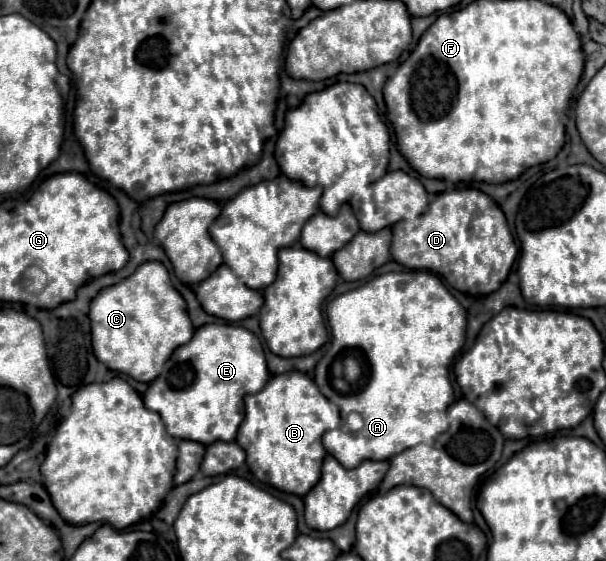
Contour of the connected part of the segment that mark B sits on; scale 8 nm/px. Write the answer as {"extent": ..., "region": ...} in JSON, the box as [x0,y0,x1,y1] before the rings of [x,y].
{"extent":[237,372,339,496],"region":[[[299,372],[271,376],[259,394],[247,394],[245,418],[237,432],[237,444],[247,452],[247,464],[257,480],[297,496],[303,496],[315,486],[321,474],[325,448],[321,438],[327,430],[339,428],[339,408],[319,394],[315,382]]]}

